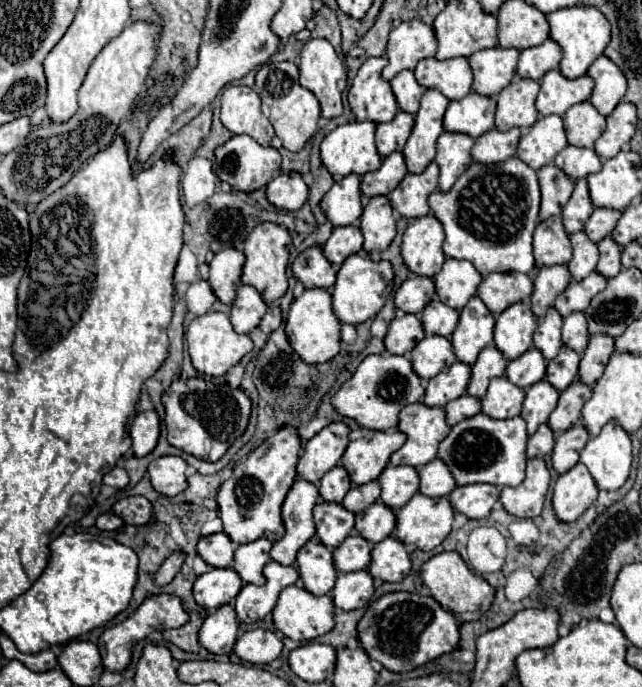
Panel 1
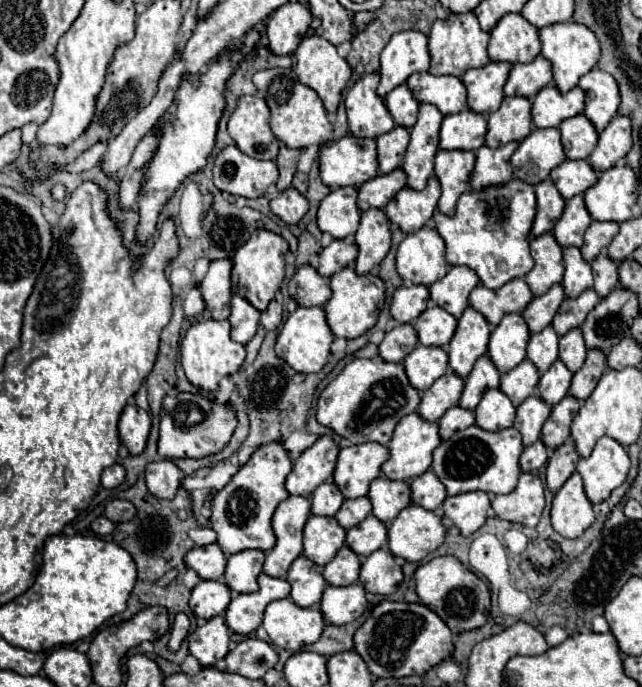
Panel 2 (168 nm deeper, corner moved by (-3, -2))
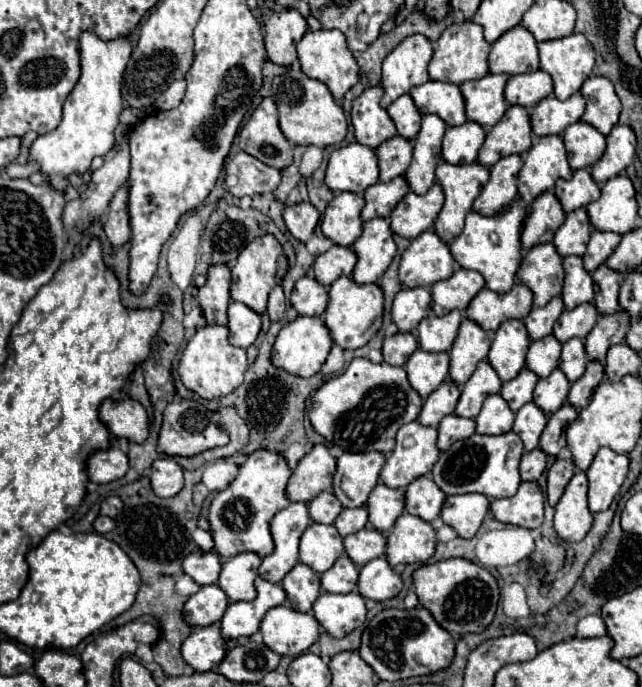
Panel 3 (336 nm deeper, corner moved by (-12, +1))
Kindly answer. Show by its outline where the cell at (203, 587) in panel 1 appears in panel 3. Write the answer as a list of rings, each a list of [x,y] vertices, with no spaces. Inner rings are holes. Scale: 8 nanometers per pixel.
[[[202,586],[184,604],[184,622],[188,626],[212,626],[218,624],[228,608],[226,594],[216,586]]]

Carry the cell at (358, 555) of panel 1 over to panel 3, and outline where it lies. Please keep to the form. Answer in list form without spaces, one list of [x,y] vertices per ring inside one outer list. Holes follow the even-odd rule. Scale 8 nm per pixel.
[[[342,554],[334,562],[334,566],[322,574],[322,588],[330,594],[354,592],[356,582],[358,582],[358,568],[346,554]]]

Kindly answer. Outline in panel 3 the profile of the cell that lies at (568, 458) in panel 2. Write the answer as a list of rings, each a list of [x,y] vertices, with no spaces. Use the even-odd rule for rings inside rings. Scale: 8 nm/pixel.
[[[556,460],[548,468],[548,492],[546,494],[548,494],[548,504],[550,506],[556,506],[556,502],[564,494],[566,484],[574,476],[574,472],[576,472],[576,468],[574,468],[572,460]]]

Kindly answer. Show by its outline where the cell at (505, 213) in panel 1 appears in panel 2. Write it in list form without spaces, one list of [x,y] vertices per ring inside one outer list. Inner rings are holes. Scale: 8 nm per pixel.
[[[513,177],[507,183],[489,185],[481,191],[469,189],[459,197],[455,215],[449,217],[435,211],[433,219],[447,245],[447,263],[471,267],[485,287],[499,289],[533,269],[529,235],[535,219],[535,189],[527,181]]]

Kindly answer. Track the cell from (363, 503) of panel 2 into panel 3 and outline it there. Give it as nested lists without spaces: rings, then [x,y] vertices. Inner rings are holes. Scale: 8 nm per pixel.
[[[364,506],[362,508],[346,508],[346,510],[342,510],[338,514],[336,522],[334,522],[334,526],[336,526],[336,530],[338,530],[338,534],[342,538],[362,530],[366,524],[368,524],[368,512],[366,512]]]

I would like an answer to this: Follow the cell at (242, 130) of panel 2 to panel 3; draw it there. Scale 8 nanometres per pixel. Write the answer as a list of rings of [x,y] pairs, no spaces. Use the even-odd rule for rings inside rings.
[[[264,98],[242,128],[240,150],[278,170],[292,164],[292,146],[278,126],[278,110],[272,98]]]

